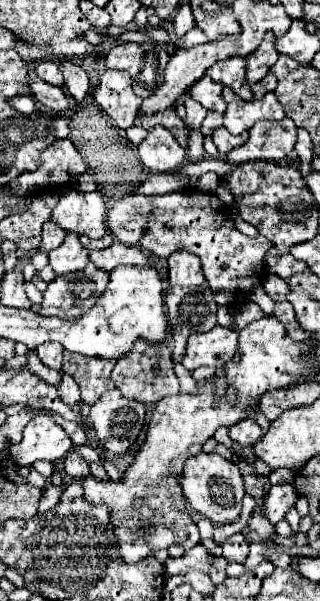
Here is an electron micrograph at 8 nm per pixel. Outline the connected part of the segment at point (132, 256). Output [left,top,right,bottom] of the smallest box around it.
[91,242,149,272]

